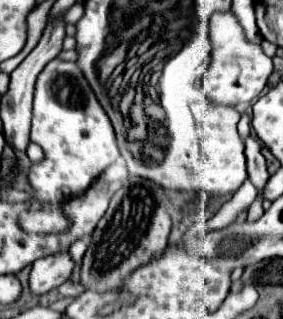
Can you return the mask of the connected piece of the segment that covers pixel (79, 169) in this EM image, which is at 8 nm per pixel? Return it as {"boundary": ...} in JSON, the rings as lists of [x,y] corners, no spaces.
{"boundary":[[[52,59],[38,75],[30,141],[44,149],[44,159],[32,163],[28,171],[28,185],[32,187],[28,201],[34,199],[40,203],[40,209],[26,209],[20,213],[18,225],[26,233],[58,235],[72,227],[72,219],[62,207],[70,199],[80,197],[90,183],[120,157],[112,121],[76,63]]]}

